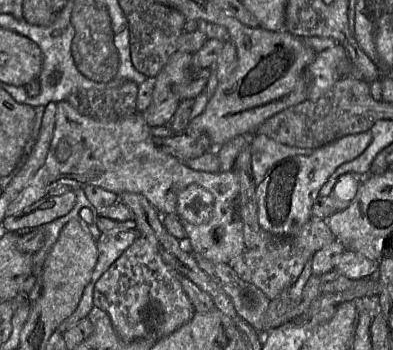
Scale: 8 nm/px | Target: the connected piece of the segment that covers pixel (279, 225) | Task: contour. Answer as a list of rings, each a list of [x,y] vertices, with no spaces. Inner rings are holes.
[[[369,130],[350,134],[313,149],[310,155],[295,155],[273,165],[256,187],[258,222],[262,230],[279,236],[296,233],[311,219],[312,205],[323,184],[340,165],[361,155],[371,141],[372,134]]]

